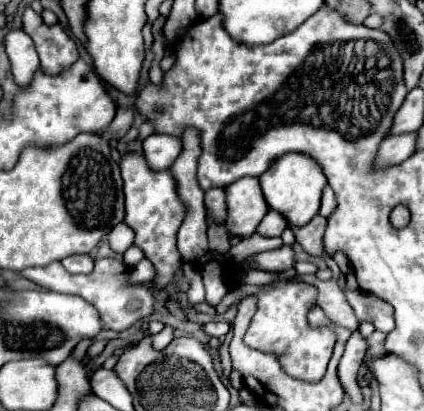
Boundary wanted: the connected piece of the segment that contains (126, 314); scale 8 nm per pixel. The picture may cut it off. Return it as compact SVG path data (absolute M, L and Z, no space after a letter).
M100 258L100 260L96 260L94 270L86 276L70 276L60 266L60 262L52 262L50 266L44 266L44 268L26 268L20 272L20 276L32 280L34 284L38 284L44 290L82 296L84 300L88 300L90 304L96 306L106 328L122 332L122 330L130 328L134 322L138 322L140 318L150 316L154 312L154 304L156 304L156 298L152 296L150 288L146 288L142 284L130 284L128 282L130 272L132 272L130 266L126 266L124 262L120 262L116 258Z

